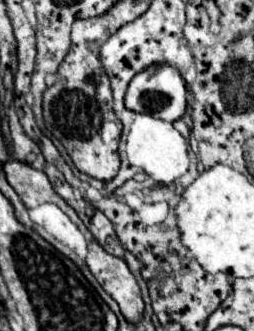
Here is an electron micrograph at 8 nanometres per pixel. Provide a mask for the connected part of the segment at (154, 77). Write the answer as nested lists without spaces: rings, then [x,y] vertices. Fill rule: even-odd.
[[[151,64],[149,68],[135,74],[133,80],[129,82],[129,88],[125,94],[125,106],[133,112],[143,112],[165,122],[175,122],[185,114],[185,108],[187,108],[185,80],[179,74],[179,70],[171,64]]]

